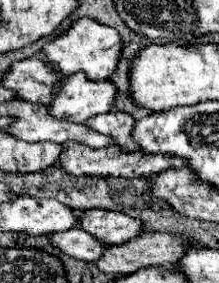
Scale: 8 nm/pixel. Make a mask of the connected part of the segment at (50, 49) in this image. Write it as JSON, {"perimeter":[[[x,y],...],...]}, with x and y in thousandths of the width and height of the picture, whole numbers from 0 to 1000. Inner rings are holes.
{"perimeter":[[[365,64],[329,78],[311,113],[219,148],[201,163],[201,191],[210,212],[265,226],[283,261],[301,269],[374,247],[411,283],[493,283],[502,261],[530,247],[539,219],[557,212],[557,141],[539,134],[539,113],[521,99],[429,78],[420,64]]]}

